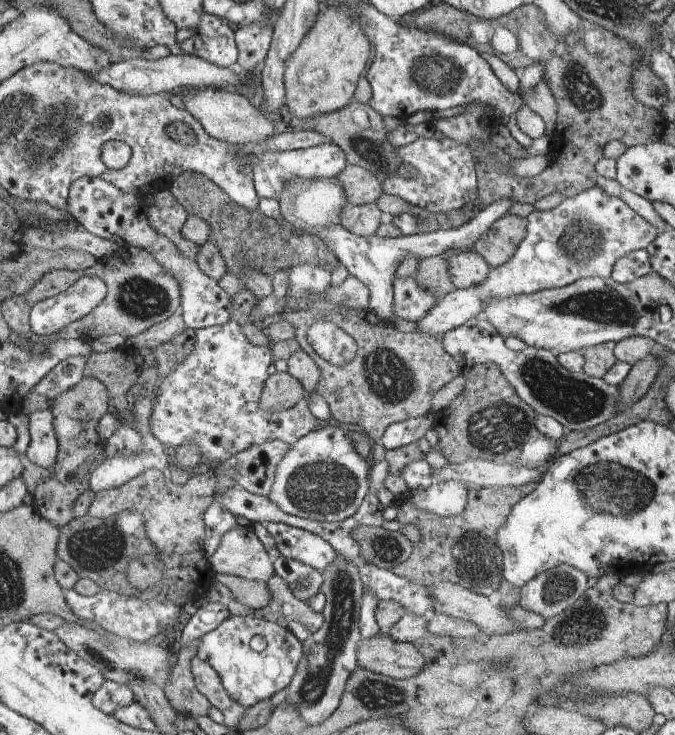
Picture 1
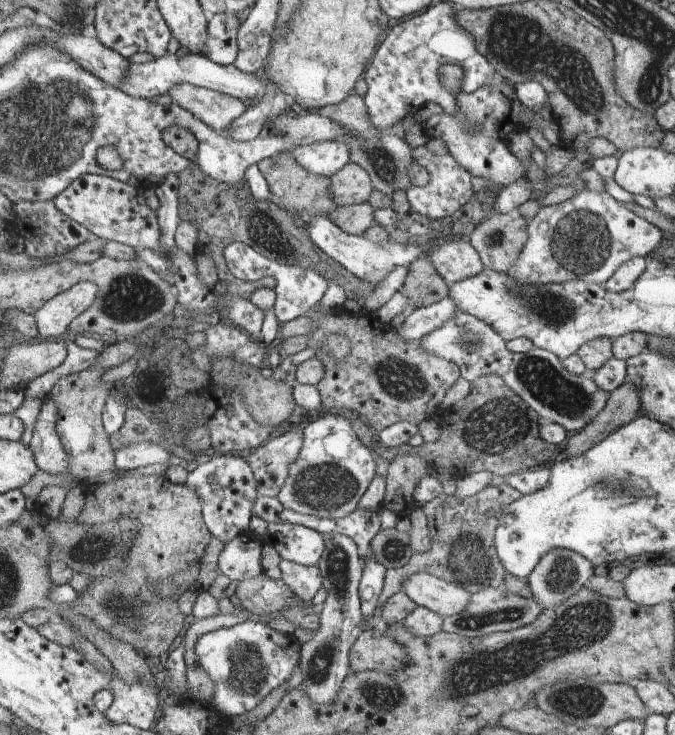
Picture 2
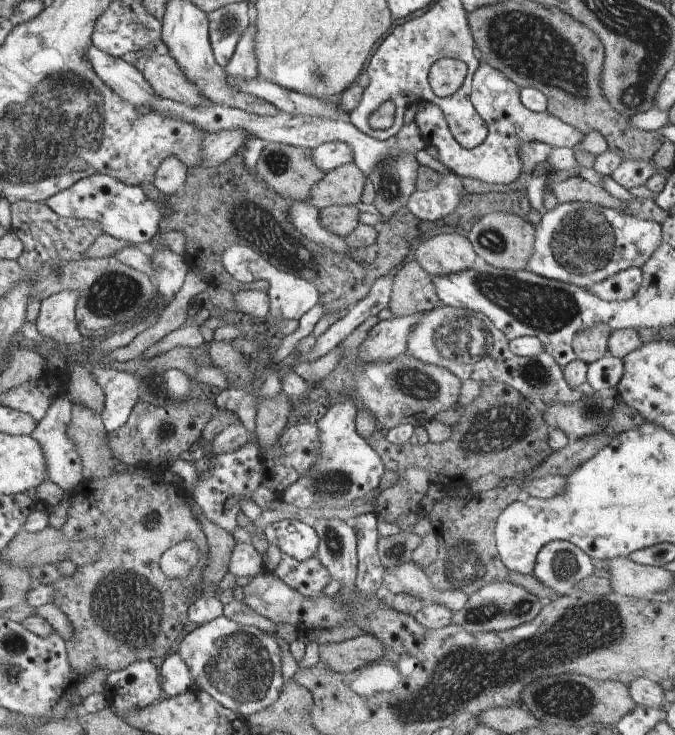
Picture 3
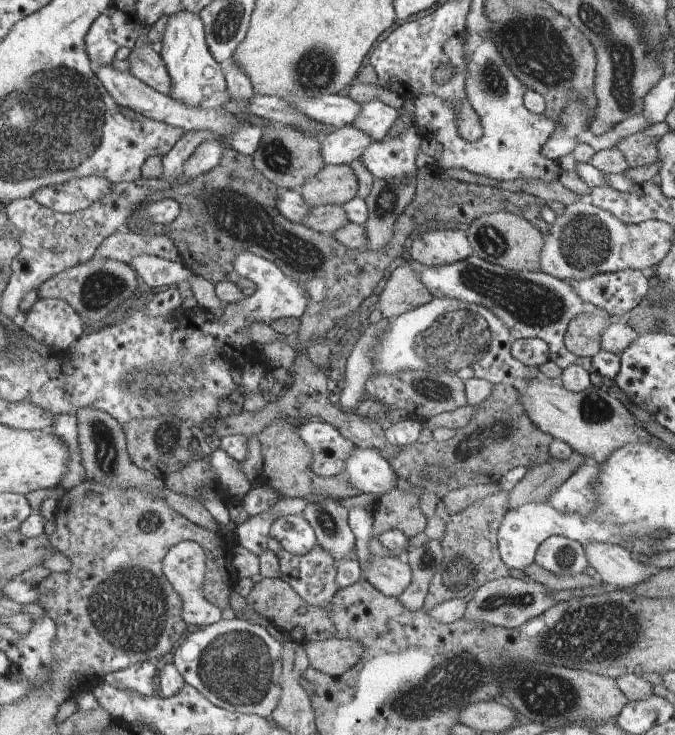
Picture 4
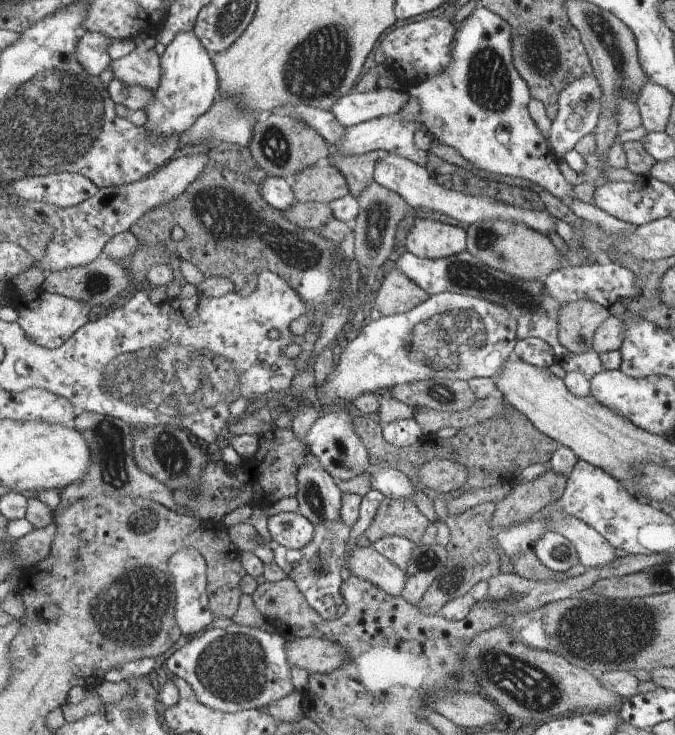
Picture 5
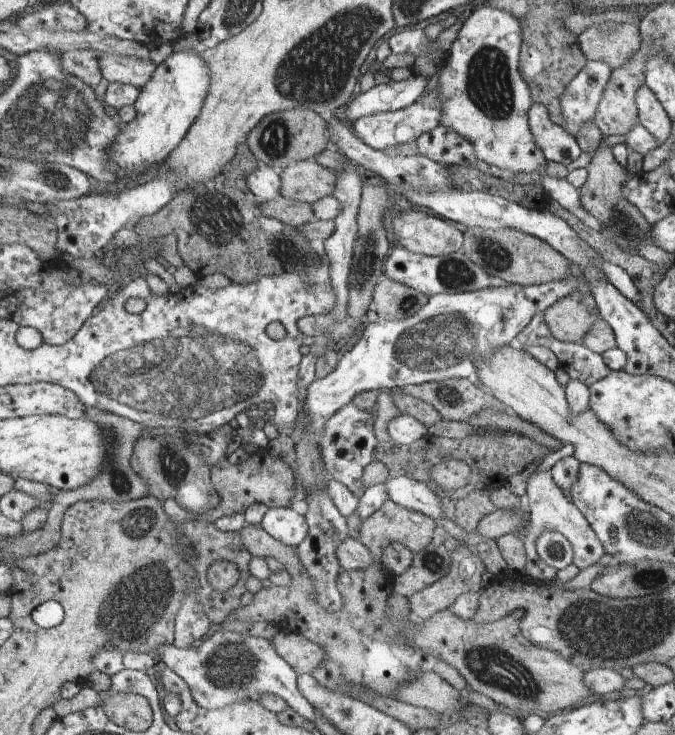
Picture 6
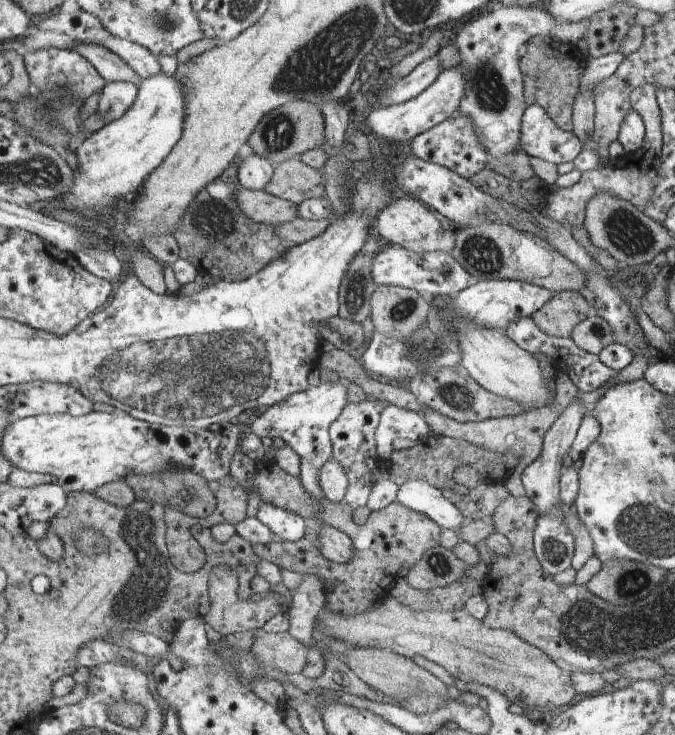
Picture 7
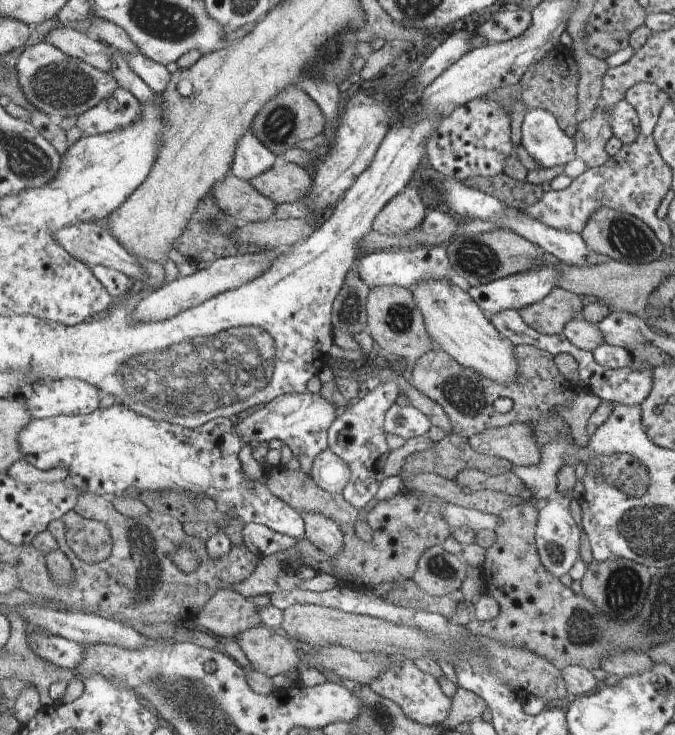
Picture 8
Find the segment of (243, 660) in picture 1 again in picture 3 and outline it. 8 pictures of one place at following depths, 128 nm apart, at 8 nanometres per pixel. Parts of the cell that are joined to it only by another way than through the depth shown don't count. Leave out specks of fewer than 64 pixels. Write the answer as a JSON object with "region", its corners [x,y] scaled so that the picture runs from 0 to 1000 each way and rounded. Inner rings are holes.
{"region":[[[327,837],[321,844],[293,852],[274,864],[261,886],[271,894],[286,920],[290,936],[316,946],[333,963],[351,967],[361,977],[401,963],[419,939],[419,909],[416,909],[416,879],[413,871],[378,852],[363,852]]]}

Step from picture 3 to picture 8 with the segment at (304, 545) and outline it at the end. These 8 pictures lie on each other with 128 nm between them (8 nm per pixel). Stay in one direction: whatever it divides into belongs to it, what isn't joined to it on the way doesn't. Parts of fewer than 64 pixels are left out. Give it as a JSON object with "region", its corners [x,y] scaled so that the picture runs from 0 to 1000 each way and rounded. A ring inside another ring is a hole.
{"region":[[[172,546],[164,554],[147,555],[129,565],[89,565],[67,570],[49,570],[30,589],[30,610],[34,624],[55,634],[61,641],[79,637],[96,637],[101,653],[120,669],[156,675],[179,673],[191,661],[206,668],[289,669],[295,675],[308,675],[321,684],[330,684],[363,713],[390,713],[404,722],[450,733],[452,707],[431,688],[401,672],[393,654],[375,656],[363,648],[357,633],[356,616],[363,604],[350,590],[350,582],[336,569],[321,569],[301,581],[280,584],[261,580],[259,576],[237,574],[204,563],[194,554]]]}

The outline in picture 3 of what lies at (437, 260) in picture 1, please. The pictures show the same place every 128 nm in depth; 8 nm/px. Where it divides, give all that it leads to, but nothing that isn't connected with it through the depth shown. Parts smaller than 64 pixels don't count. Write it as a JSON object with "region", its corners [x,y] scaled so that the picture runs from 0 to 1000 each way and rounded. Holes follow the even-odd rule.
{"region":[[[606,355],[588,369],[575,418],[584,431],[630,426],[652,412],[646,384],[622,356]]]}

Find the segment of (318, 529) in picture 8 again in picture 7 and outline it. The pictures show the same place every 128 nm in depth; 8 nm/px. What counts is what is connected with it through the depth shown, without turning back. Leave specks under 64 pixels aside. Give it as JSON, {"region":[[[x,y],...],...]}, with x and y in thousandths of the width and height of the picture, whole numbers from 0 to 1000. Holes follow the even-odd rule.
{"region":[[[487,713],[477,717],[473,746],[481,759],[501,767],[519,766],[527,750],[524,736],[511,724]]]}

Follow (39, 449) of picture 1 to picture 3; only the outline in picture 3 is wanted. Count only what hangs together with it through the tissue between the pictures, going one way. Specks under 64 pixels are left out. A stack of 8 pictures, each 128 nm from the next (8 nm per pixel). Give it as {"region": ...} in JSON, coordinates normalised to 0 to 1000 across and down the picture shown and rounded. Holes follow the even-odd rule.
{"region":[[[96,536],[77,544],[79,550],[73,555],[70,566],[58,573],[55,585],[49,589],[49,596],[55,596],[61,601],[61,607],[67,607],[67,618],[71,619],[73,626],[73,649],[87,659],[93,667],[108,669],[108,667],[126,653],[123,649],[123,634],[120,633],[120,623],[111,612],[111,604],[99,593],[99,577],[105,571],[105,551],[107,543]]]}

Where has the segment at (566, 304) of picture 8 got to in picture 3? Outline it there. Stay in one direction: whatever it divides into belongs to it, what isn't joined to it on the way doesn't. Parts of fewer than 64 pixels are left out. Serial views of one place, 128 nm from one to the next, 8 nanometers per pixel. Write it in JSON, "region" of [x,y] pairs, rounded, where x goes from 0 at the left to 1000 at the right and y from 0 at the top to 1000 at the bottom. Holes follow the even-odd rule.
{"region":[[[884,441],[879,448],[859,450],[849,465],[856,487],[874,497],[899,483],[907,450],[902,441]]]}

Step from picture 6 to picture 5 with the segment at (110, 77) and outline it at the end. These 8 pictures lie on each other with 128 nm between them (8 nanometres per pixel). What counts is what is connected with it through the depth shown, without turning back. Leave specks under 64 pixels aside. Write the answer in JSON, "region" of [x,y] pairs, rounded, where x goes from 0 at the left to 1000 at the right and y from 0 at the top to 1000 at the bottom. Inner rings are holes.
{"region":[[[209,46],[200,53],[203,65],[194,73],[178,80],[167,80],[163,93],[167,103],[193,116],[213,117],[230,124],[239,114],[239,78],[230,71],[234,53]]]}

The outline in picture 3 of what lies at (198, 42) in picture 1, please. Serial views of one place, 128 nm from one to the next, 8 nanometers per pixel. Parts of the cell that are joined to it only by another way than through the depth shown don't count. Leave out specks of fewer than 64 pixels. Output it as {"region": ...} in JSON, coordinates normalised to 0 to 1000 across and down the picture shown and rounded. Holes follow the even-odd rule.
{"region":[[[369,1],[345,3],[321,11],[308,19],[311,30],[311,56],[320,83],[335,91],[350,72],[357,52],[373,34],[369,20]]]}

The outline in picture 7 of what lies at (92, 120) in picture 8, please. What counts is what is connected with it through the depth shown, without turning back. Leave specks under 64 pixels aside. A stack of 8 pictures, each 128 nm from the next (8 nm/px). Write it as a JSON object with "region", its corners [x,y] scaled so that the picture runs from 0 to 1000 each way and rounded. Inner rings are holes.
{"region":[[[169,110],[159,114],[148,131],[147,158],[157,169],[176,165],[196,148],[204,133],[206,117],[187,112]]]}

